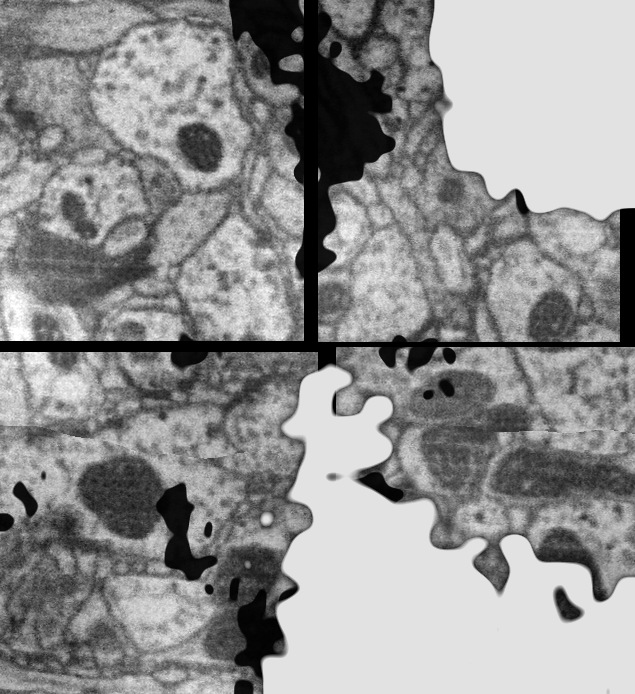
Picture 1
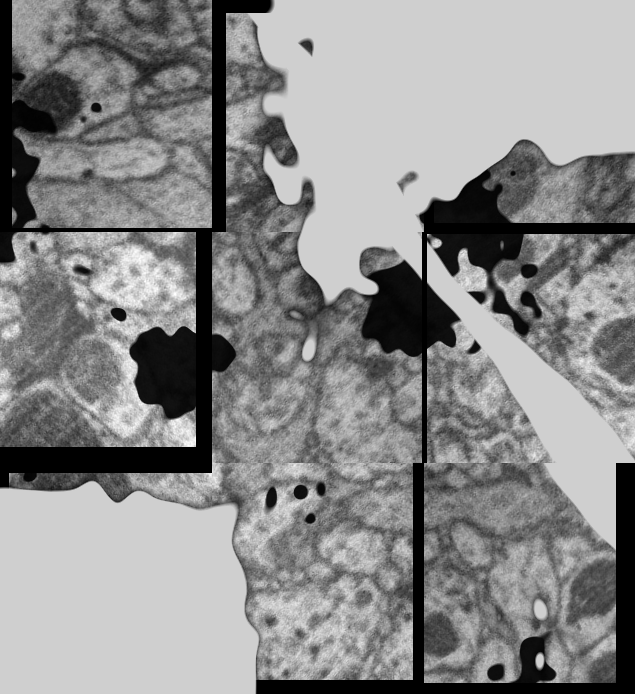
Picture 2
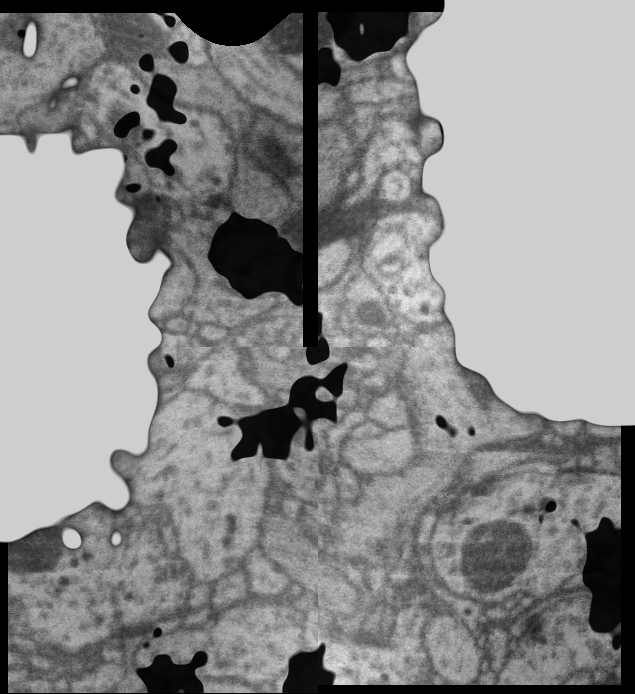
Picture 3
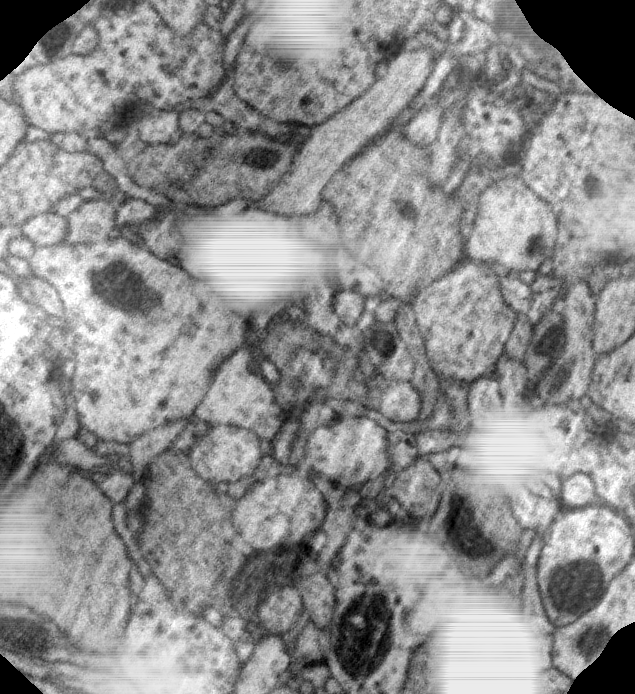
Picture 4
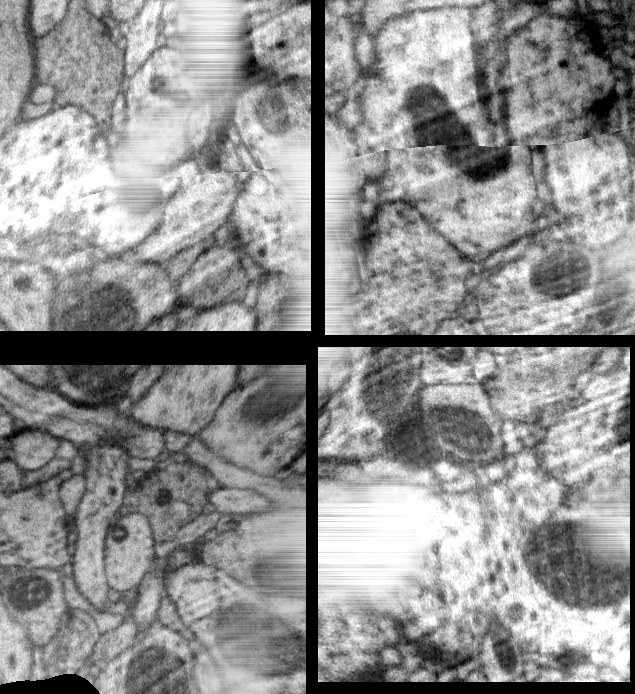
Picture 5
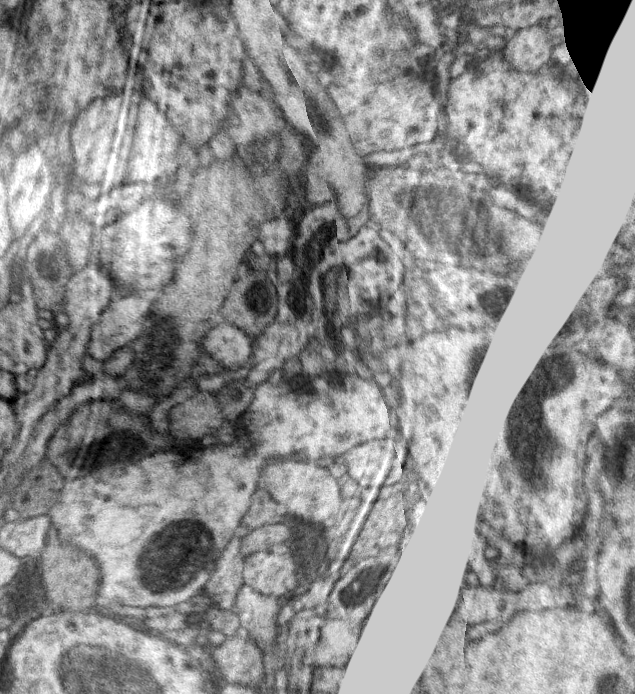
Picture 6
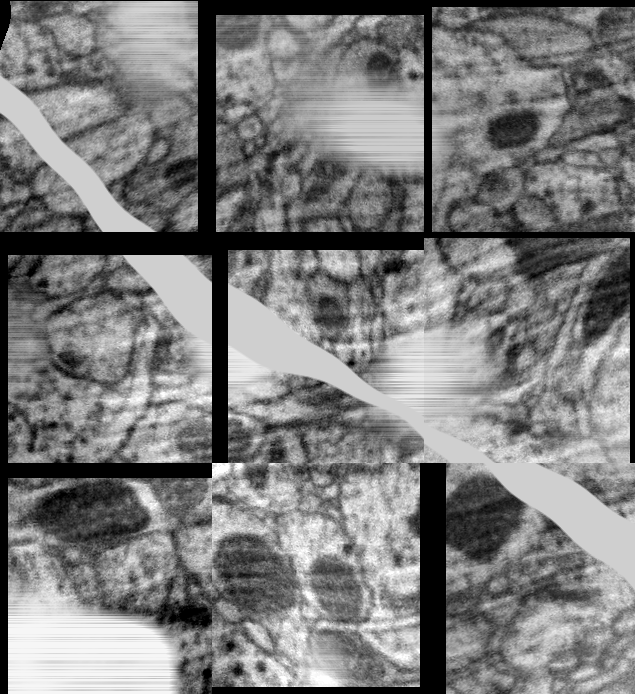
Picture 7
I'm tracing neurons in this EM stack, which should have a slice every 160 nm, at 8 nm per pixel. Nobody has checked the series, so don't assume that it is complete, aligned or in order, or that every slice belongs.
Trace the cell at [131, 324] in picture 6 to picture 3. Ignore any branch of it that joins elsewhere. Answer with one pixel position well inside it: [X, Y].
[395, 187]

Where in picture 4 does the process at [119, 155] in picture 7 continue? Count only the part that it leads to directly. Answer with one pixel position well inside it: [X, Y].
[621, 306]

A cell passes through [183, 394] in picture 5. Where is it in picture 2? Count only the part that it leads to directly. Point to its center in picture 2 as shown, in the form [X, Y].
[229, 284]

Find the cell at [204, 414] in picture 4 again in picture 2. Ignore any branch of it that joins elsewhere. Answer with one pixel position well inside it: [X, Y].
[288, 468]

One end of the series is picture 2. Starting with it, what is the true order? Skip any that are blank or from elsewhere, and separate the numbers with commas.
2, 3, 4, 6, 7, 1, 5

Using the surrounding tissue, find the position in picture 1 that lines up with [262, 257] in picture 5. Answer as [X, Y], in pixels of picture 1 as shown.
[268, 264]

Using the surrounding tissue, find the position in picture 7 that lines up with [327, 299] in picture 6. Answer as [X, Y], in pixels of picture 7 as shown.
[332, 417]

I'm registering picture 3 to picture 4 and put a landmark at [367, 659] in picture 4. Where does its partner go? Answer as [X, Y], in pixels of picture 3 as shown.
[117, 110]

